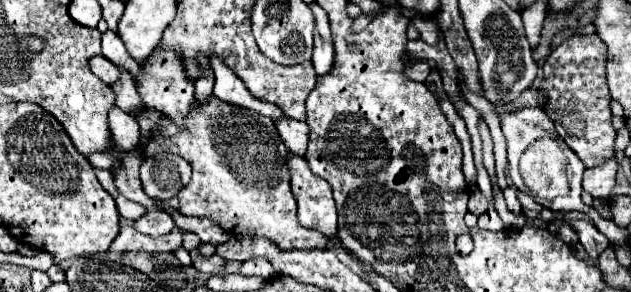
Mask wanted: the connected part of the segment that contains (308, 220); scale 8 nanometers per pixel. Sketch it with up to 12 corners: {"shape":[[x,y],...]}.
{"shape":[[288,156],[298,220],[336,234],[330,184],[310,172],[304,156]]}

